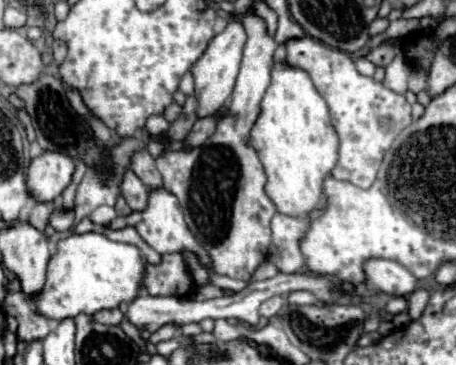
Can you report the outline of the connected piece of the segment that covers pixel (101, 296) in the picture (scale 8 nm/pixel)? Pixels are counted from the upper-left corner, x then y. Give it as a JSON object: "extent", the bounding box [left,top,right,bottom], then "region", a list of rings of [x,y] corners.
{"extent":[30,233,146,319],"region":[[[82,233],[62,239],[58,253],[50,259],[44,289],[30,299],[38,311],[48,319],[68,319],[80,313],[94,315],[102,309],[114,309],[122,301],[132,303],[140,291],[146,275],[146,259],[136,245],[110,241],[102,233]]]}

